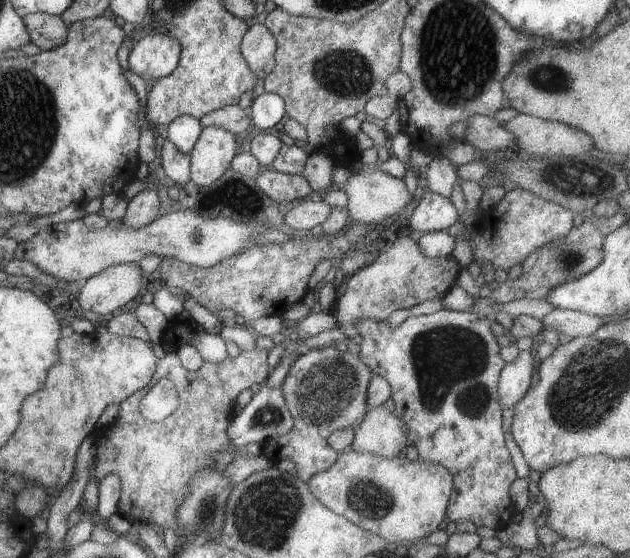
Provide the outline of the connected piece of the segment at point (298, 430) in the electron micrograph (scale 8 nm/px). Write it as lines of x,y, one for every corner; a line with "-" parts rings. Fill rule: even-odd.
328,344
321,348
314,348
309,349
307,352
300,354
291,364
289,365
289,370
287,371
287,376
285,377
285,380
281,384
281,388
283,391
283,396
285,397
287,406
289,407
289,410
291,411
291,414
294,418
294,425
293,428
286,434
281,435
277,439
275,439
273,442
269,442
262,446
262,455
268,456
270,458
273,458
274,462
278,462
283,459
287,459
295,464
295,476
297,476
301,481
308,483
313,475
316,475
320,471
327,471
331,466
336,462
338,459
339,453
331,448
331,445
328,444
329,435
332,434
335,431
340,431
344,428
357,428
361,424
361,421
363,420
363,417
366,415
366,412
368,411
367,405
366,405
366,396
367,396
367,387
370,383
370,380
372,379
373,374
371,368
367,366
363,362
363,359
360,355
354,355
347,351
341,352
336,349
335,344

